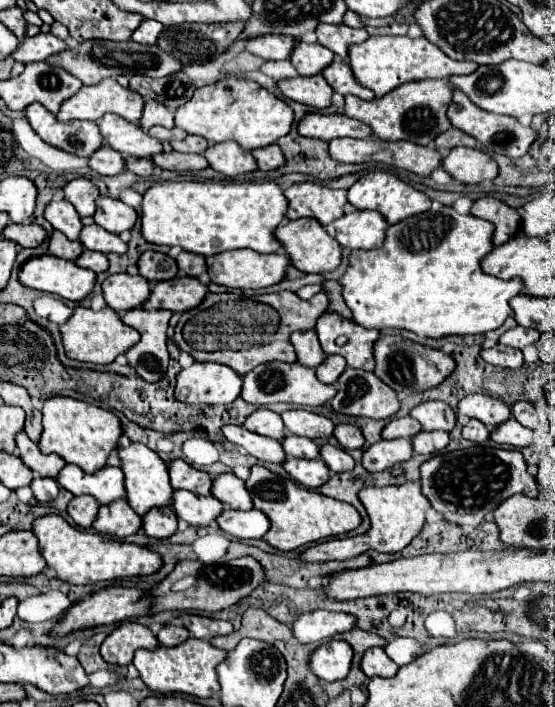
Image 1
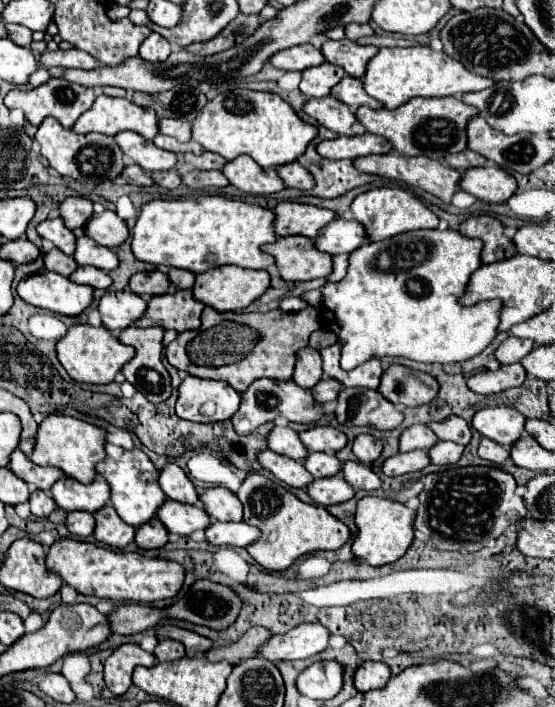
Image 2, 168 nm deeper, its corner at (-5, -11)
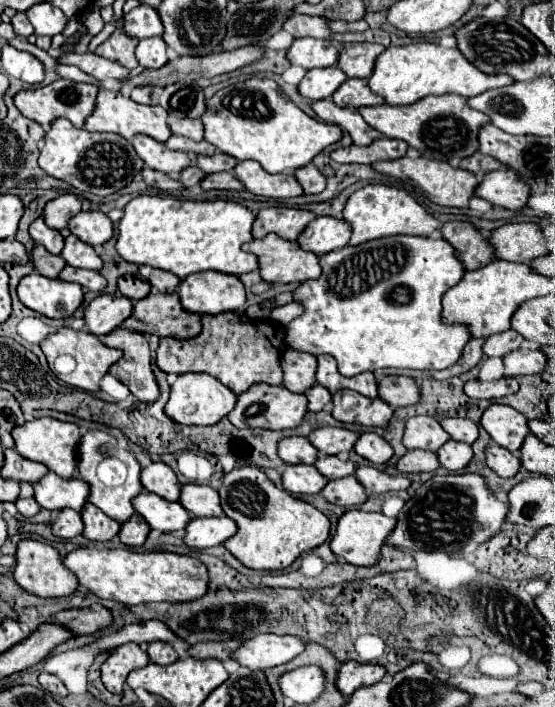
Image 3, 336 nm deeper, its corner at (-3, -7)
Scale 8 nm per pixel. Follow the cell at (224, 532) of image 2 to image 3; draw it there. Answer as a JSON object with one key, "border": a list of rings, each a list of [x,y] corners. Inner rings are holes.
{"border":[[[208,517],[208,519],[192,519],[186,527],[186,545],[188,547],[214,547],[222,545],[226,539],[236,535],[236,523],[228,517]]]}

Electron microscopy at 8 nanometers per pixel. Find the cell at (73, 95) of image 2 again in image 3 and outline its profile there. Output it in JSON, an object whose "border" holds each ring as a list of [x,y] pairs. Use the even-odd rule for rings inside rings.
{"border":[[[58,79],[46,87],[18,91],[14,95],[14,105],[20,109],[20,113],[24,117],[28,117],[40,125],[50,125],[56,117],[66,117],[74,127],[84,127],[84,119],[94,111],[96,93],[98,93],[96,85],[76,83],[70,79]]]}

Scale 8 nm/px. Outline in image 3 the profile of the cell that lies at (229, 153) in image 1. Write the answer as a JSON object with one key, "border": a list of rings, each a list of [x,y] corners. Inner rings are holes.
{"border":[[[250,159],[240,161],[232,169],[232,173],[254,195],[264,195],[270,199],[286,199],[286,197],[302,195],[302,187],[294,175],[286,175],[286,173],[272,175],[264,171],[258,161],[250,161]]]}

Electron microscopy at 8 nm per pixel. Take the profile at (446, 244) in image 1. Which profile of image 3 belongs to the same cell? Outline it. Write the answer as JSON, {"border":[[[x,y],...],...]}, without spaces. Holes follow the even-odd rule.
{"border":[[[392,235],[392,237],[382,237],[382,239],[374,239],[374,241],[366,241],[364,245],[346,245],[344,249],[336,249],[330,251],[326,255],[320,257],[320,265],[322,265],[322,275],[318,279],[310,279],[304,281],[296,291],[294,291],[294,299],[300,301],[304,305],[304,315],[300,315],[298,319],[294,319],[292,323],[286,325],[286,343],[292,349],[298,351],[308,351],[312,355],[322,355],[322,353],[330,353],[332,357],[336,357],[338,361],[338,371],[346,377],[364,373],[364,371],[376,371],[382,367],[408,367],[408,369],[446,369],[450,365],[454,365],[460,357],[462,351],[466,347],[466,343],[472,339],[470,335],[470,327],[466,325],[458,325],[458,323],[446,323],[442,319],[442,295],[454,287],[462,277],[464,277],[464,265],[460,263],[460,255],[458,251],[442,237],[418,237],[418,235]]]}

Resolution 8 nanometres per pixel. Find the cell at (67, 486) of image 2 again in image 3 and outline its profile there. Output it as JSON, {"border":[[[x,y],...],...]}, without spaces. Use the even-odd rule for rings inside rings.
{"border":[[[48,471],[38,483],[34,483],[34,497],[44,509],[74,509],[82,511],[88,503],[88,483],[82,479],[62,479]]]}

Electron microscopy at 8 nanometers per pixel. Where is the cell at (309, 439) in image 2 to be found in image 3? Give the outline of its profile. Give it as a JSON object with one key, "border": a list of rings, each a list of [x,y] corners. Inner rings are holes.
{"border":[[[320,427],[308,435],[310,443],[322,455],[338,455],[340,451],[350,451],[360,435],[344,427]]]}

